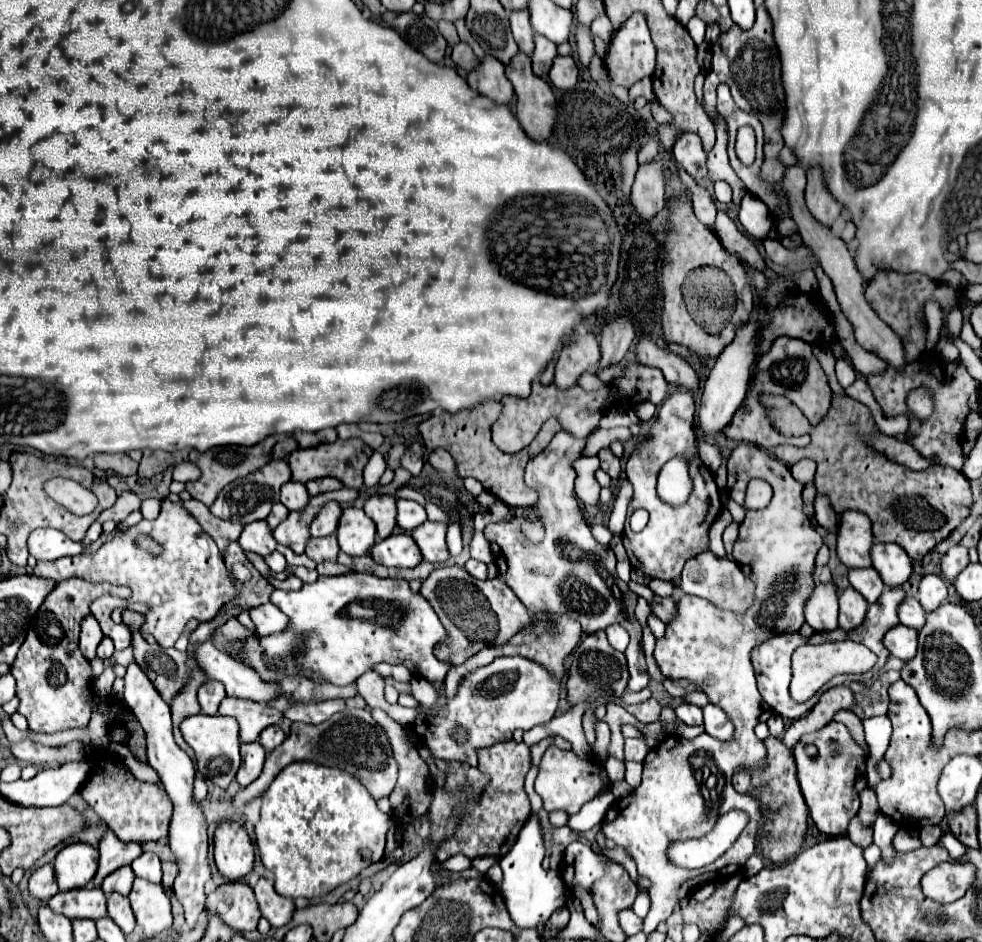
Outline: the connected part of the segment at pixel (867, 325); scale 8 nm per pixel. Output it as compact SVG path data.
M800 165L788 167L786 175L784 175L784 191L790 197L790 209L792 209L792 219L796 221L798 229L800 229L800 237L802 243L810 247L810 251L816 255L820 267L824 269L824 273L832 279L834 291L836 291L836 299L840 303L842 313L846 315L846 319L852 323L854 329L854 337L856 343L860 347L864 347L866 351L872 351L874 355L878 355L880 359L884 359L886 363L890 363L896 369L904 367L904 355L902 355L902 343L900 337L876 315L876 311L872 309L872 305L868 303L864 289L866 289L866 279L862 277L860 269L856 267L854 257L850 255L846 243L836 237L832 233L830 227L824 227L818 219L814 219L814 215L808 211L806 203L804 203L804 187L806 187L806 171Z

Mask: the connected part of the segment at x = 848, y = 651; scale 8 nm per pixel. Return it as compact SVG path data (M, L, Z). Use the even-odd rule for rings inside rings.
M840 641L840 643L822 643L822 645L802 645L792 655L792 683L790 695L798 703L810 699L824 683L840 673L866 673L876 663L876 655L854 641Z

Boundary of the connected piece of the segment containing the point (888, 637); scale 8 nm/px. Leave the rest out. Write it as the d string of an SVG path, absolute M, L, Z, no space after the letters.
M898 623L884 635L884 645L894 657L898 657L902 661L910 661L916 655L916 645L918 645L916 639L918 639L916 629L910 629L910 627L904 627L902 623Z

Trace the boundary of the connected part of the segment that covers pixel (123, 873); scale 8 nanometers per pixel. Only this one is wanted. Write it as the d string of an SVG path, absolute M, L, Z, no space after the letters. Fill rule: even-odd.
M130 865L116 869L114 873L110 873L104 881L102 881L102 891L104 895L112 895L112 893L120 893L120 895L128 895L132 889L132 881L134 881L134 871Z

